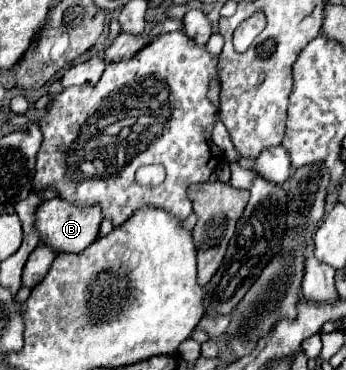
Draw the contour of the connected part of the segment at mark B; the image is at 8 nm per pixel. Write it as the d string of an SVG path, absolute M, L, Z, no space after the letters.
M53 198L53 200L45 200L35 214L35 228L41 236L41 242L49 244L53 250L57 252L81 252L85 250L99 234L99 224L103 220L101 208L99 206L87 206L87 208L79 208L63 198Z

